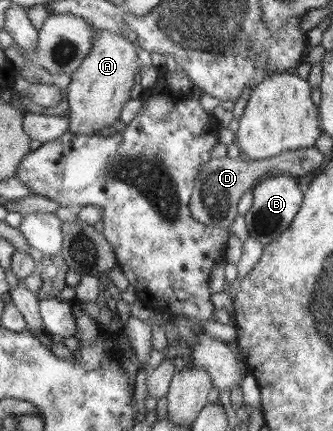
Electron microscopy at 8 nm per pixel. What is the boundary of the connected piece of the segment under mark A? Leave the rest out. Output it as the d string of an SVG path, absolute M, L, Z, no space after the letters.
M102 31L94 33L92 51L71 74L71 82L67 87L70 132L76 135L93 135L120 121L122 107L131 98L134 77L140 67L137 51L138 46L134 38L126 33Z

